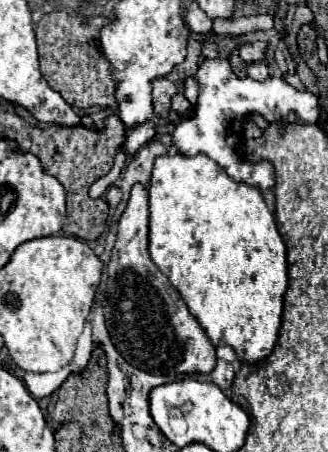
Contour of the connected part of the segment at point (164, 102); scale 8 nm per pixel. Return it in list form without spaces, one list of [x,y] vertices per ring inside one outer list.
[[[155,79],[153,81],[153,107],[155,115],[169,117],[171,111],[171,97],[177,93],[177,87],[169,79]]]

